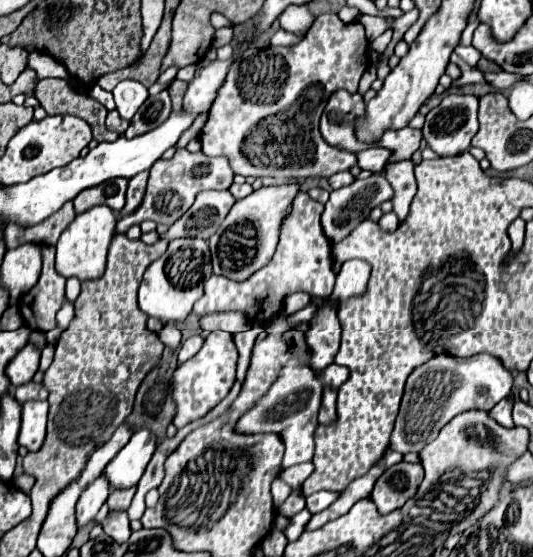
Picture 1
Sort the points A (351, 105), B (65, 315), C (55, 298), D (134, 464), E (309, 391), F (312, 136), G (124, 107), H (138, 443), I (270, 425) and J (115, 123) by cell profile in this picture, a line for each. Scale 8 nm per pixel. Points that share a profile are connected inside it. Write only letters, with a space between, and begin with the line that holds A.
A
B
C
D H
E I
F
G
J

